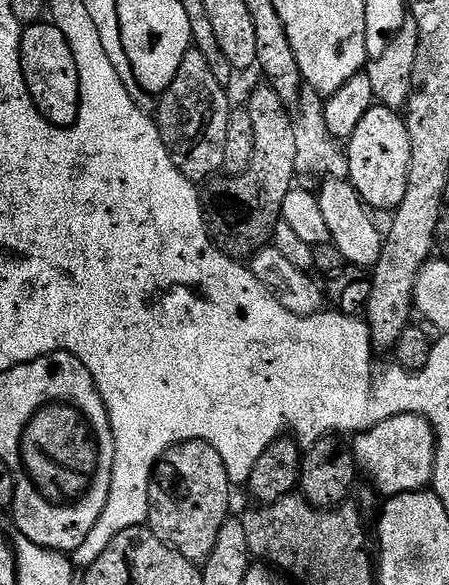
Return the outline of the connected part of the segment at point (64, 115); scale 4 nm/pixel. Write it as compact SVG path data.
M52 21L28 24L21 33L21 68L37 111L54 127L69 127L79 113L80 83L75 57Z

